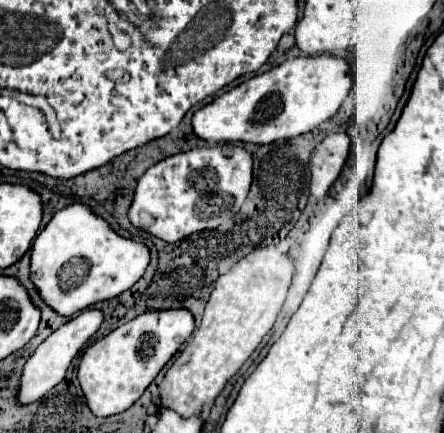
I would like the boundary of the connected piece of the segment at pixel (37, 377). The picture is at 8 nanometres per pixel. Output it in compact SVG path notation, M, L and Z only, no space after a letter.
M83 309L77 317L61 325L57 331L53 331L31 355L31 359L23 367L23 377L21 377L21 389L19 389L19 401L23 405L33 403L41 399L45 393L49 393L57 383L65 379L65 373L75 359L75 355L81 351L81 347L87 343L87 339L99 329L103 323L103 313L99 309Z

